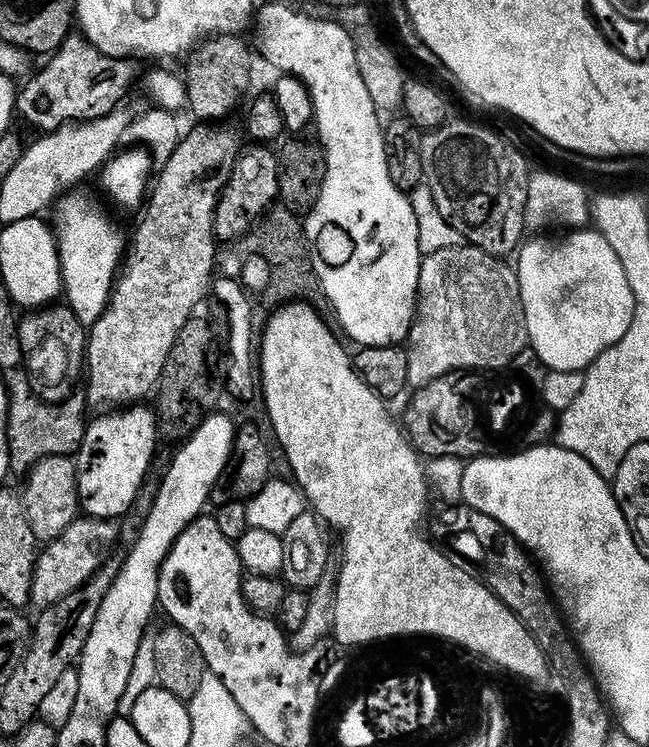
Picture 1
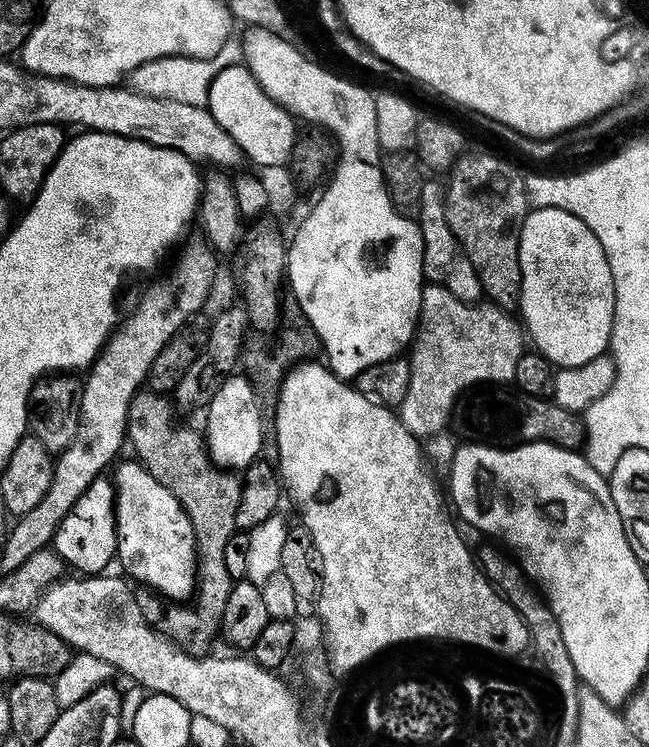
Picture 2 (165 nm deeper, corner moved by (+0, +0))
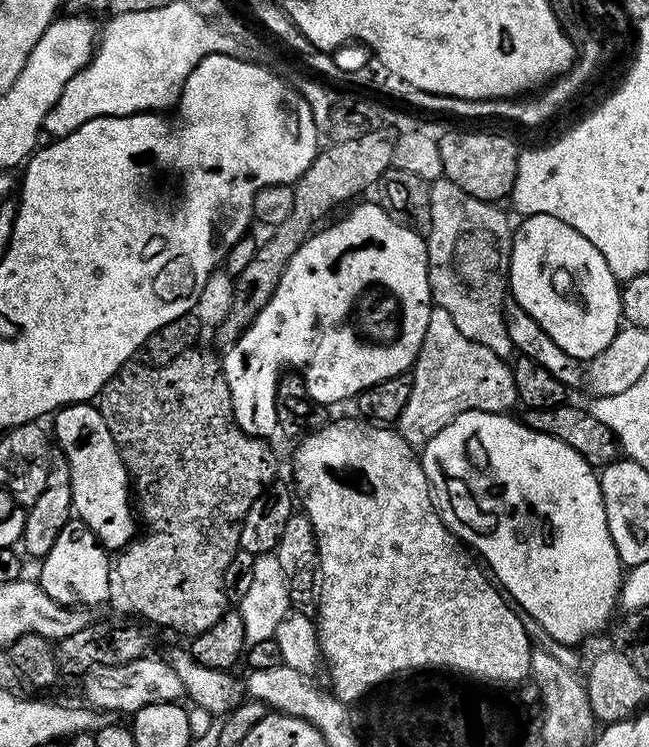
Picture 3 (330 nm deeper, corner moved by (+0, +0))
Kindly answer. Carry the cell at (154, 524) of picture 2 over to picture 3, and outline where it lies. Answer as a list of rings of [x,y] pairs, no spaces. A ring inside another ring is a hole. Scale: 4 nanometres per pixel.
[[[92,402],[66,404],[55,413],[54,419],[55,443],[58,448],[60,443],[59,451],[70,466],[73,513],[100,539],[105,549],[119,550],[131,544],[138,532],[138,520],[132,505],[134,496],[130,491],[128,468],[118,454],[110,430],[106,430],[99,407]]]

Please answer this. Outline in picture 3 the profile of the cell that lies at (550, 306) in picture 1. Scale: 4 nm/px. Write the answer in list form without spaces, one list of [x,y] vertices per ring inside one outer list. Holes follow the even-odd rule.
[[[534,214],[525,216],[517,223],[512,237],[512,261],[508,267],[510,296],[516,303],[534,318],[546,330],[546,334],[555,336],[562,342],[566,354],[570,354],[581,362],[587,362],[615,338],[618,325],[621,323],[620,290],[616,276],[606,266],[606,258],[598,254],[598,246],[594,242],[582,238],[574,226],[566,226],[562,218],[554,218],[550,214]],[[588,320],[596,320],[591,328]],[[617,323],[617,324],[616,324]]]

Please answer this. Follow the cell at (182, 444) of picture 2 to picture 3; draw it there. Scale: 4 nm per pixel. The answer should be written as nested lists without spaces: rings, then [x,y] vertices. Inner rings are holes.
[[[197,346],[188,352],[178,354],[178,358],[174,362],[157,368],[147,368],[145,364],[129,362],[108,379],[98,397],[98,407],[106,422],[106,430],[110,430],[110,434],[118,446],[118,454],[128,468],[129,481],[134,485],[134,504],[138,509],[139,519],[142,521],[143,532],[145,528],[144,536],[142,532],[133,539],[131,544],[127,544],[115,553],[114,580],[118,585],[118,592],[124,595],[125,602],[141,616],[141,618],[139,617],[141,621],[149,620],[150,623],[157,624],[160,628],[181,632],[185,638],[191,638],[200,632],[210,630],[210,626],[214,626],[214,622],[218,622],[218,618],[224,616],[229,607],[224,593],[226,566],[230,566],[230,558],[234,558],[234,554],[240,551],[240,527],[244,525],[244,519],[250,506],[254,506],[256,499],[277,479],[276,456],[268,449],[269,441],[259,436],[246,434],[240,429],[234,418],[230,386],[224,377],[221,361],[214,353],[203,352],[202,348]]]

